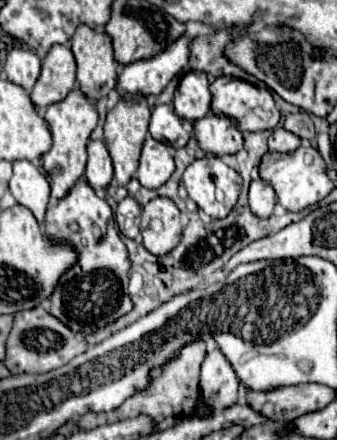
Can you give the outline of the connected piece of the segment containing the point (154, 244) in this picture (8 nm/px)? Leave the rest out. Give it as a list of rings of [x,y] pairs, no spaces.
[[[156,197],[142,207],[140,233],[144,247],[152,255],[166,255],[182,239],[182,217],[180,209],[172,199]]]

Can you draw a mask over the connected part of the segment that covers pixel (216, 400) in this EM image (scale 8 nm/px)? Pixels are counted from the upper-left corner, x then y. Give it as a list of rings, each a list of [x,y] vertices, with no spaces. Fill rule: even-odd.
[[[212,349],[200,369],[202,401],[212,409],[230,407],[236,401],[236,375],[220,349]]]

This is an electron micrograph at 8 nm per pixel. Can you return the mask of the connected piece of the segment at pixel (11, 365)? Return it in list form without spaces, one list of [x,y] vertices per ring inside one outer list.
[[[36,307],[32,311],[18,311],[14,315],[14,327],[12,327],[10,337],[6,341],[6,361],[4,361],[4,365],[10,369],[12,375],[48,373],[48,371],[54,371],[62,365],[66,365],[76,355],[84,353],[88,347],[90,345],[86,343],[84,335],[74,333],[68,325],[64,325],[52,313],[48,313],[42,307]]]

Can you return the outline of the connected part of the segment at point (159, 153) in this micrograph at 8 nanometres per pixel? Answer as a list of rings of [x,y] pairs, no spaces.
[[[148,135],[144,141],[140,167],[136,171],[138,181],[146,189],[158,189],[172,177],[172,173],[174,173],[174,159],[168,151],[168,145]]]

